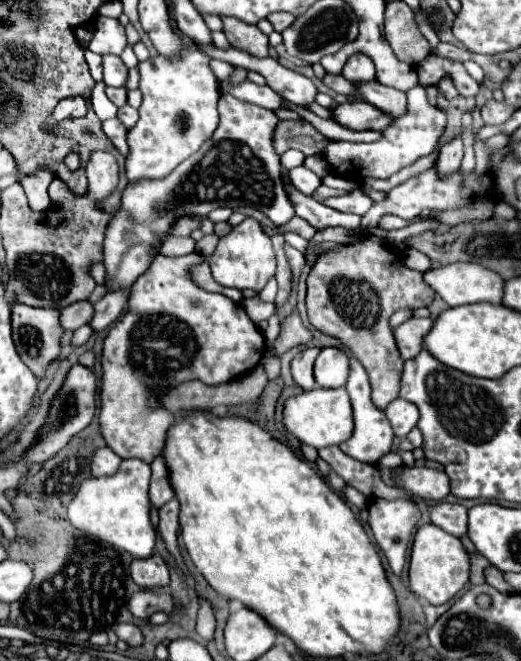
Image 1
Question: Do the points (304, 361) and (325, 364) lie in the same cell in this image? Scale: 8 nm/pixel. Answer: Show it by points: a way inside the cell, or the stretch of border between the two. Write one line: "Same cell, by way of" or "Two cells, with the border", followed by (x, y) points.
Two cells, with the border (317, 386), (313, 374), (313, 368), (317, 356), (319, 355), (320, 349)

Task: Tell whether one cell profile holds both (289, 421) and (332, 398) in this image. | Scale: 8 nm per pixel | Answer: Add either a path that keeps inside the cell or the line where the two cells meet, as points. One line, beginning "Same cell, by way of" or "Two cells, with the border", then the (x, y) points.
Same cell, by way of (318, 398)

